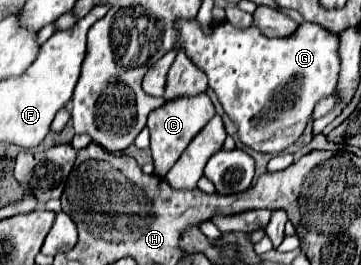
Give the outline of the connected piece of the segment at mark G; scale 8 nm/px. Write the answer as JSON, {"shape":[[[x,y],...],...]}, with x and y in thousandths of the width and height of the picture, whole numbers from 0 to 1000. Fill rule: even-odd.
{"shape":[[[540,72],[529,79],[496,79],[490,87],[501,140],[490,155],[490,185],[512,177],[518,208],[540,230],[546,253],[557,253],[579,291],[579,328],[596,336],[623,426],[645,449],[645,464],[662,487],[662,525],[684,555],[729,577],[778,577],[801,547],[812,547],[834,502],[845,494],[867,411],[884,374],[922,358],[939,313],[939,132],[873,94],[839,79],[817,125],[795,140],[734,140],[706,94],[690,109],[657,109],[640,87],[601,87],[590,102],[590,125],[568,140],[568,125],[551,109],[551,87]]]}

